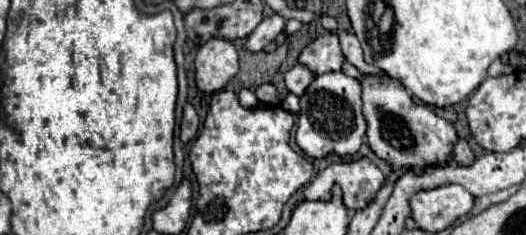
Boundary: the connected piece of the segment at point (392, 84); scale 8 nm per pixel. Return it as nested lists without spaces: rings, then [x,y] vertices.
[[[366,76],[362,82],[364,118],[368,122],[368,144],[372,152],[386,160],[394,170],[404,168],[414,174],[422,174],[430,166],[446,166],[452,162],[452,152],[460,140],[452,122],[438,118],[426,106],[414,104],[406,88],[392,78]]]

